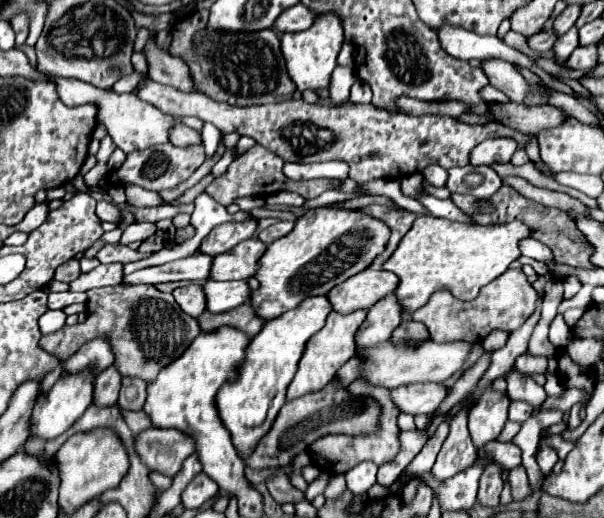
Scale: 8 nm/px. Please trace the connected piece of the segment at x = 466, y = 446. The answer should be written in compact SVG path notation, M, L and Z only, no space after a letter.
M486 389L476 391L470 397L470 403L466 407L462 407L458 413L438 415L438 421L446 421L450 425L450 435L444 441L444 445L438 453L438 459L432 467L432 475L436 475L440 481L450 479L452 475L456 475L458 471L470 467L478 459L478 451L472 445L472 439L470 439L470 433L468 433L468 411L482 397L484 391Z

